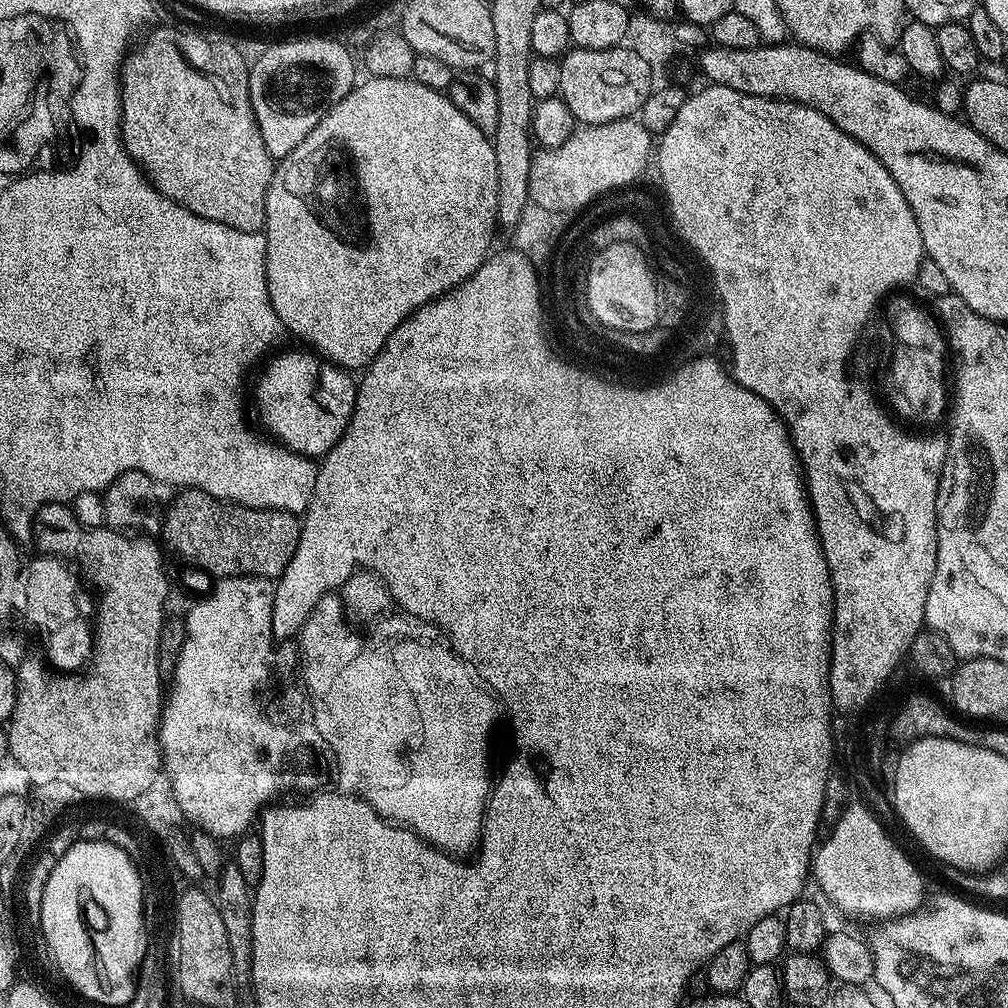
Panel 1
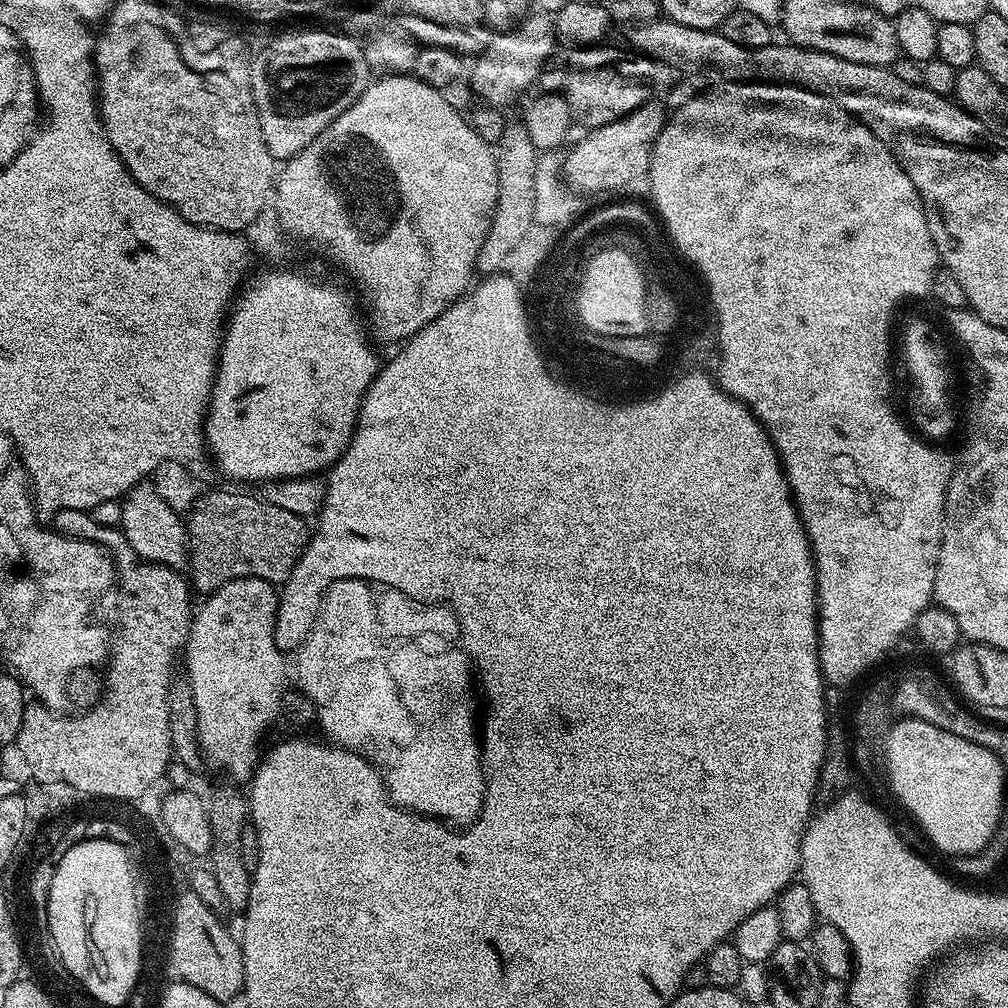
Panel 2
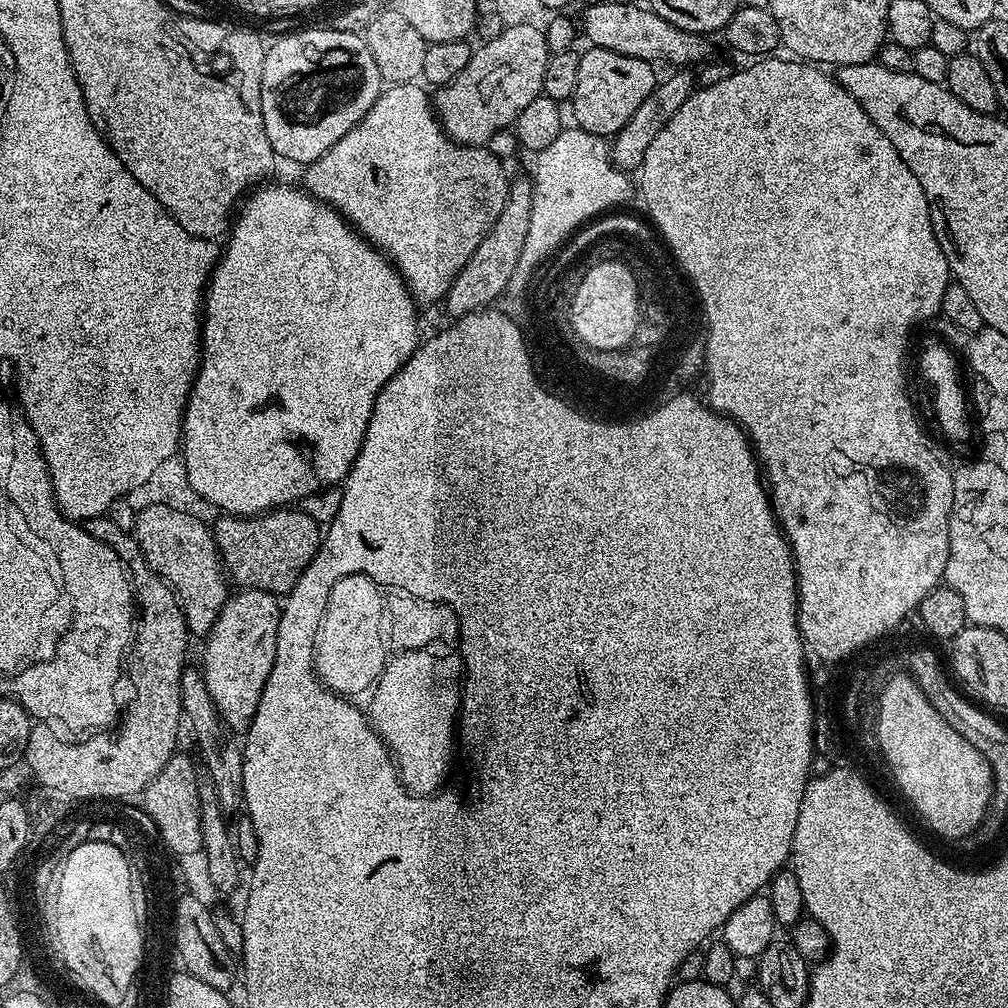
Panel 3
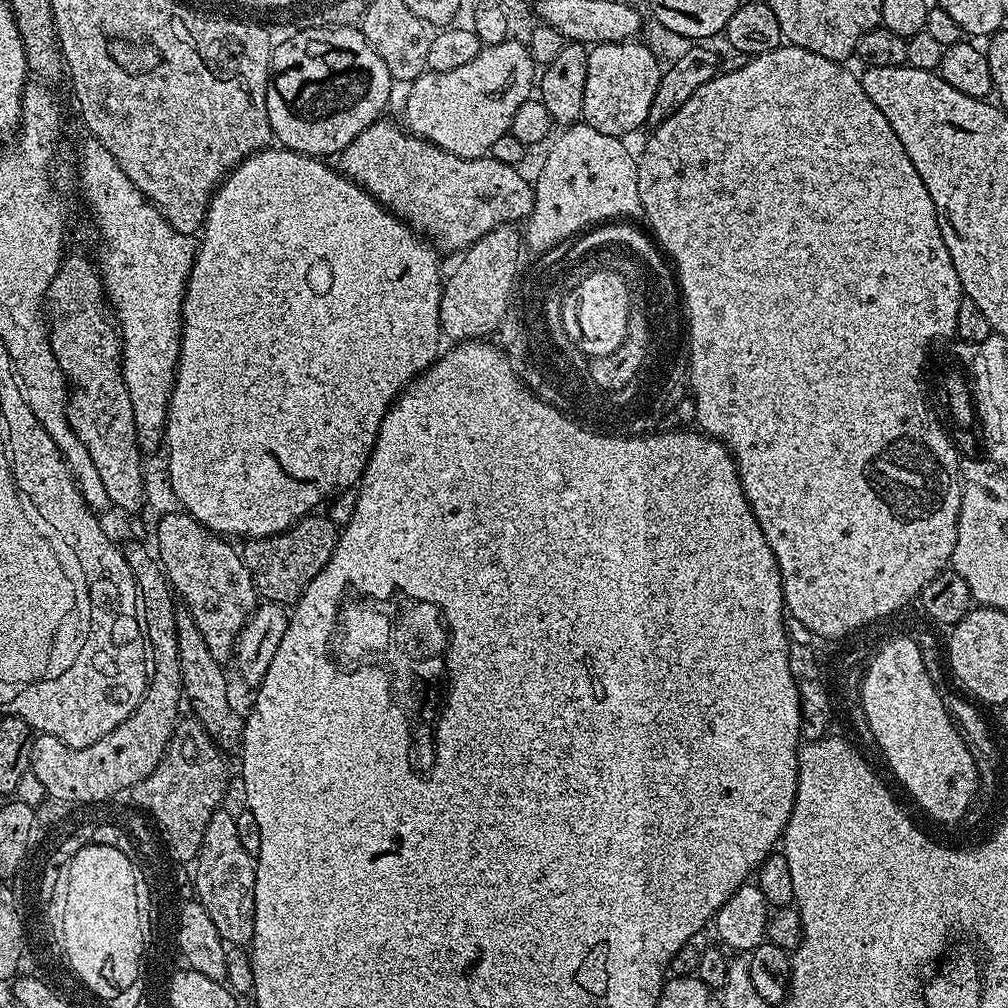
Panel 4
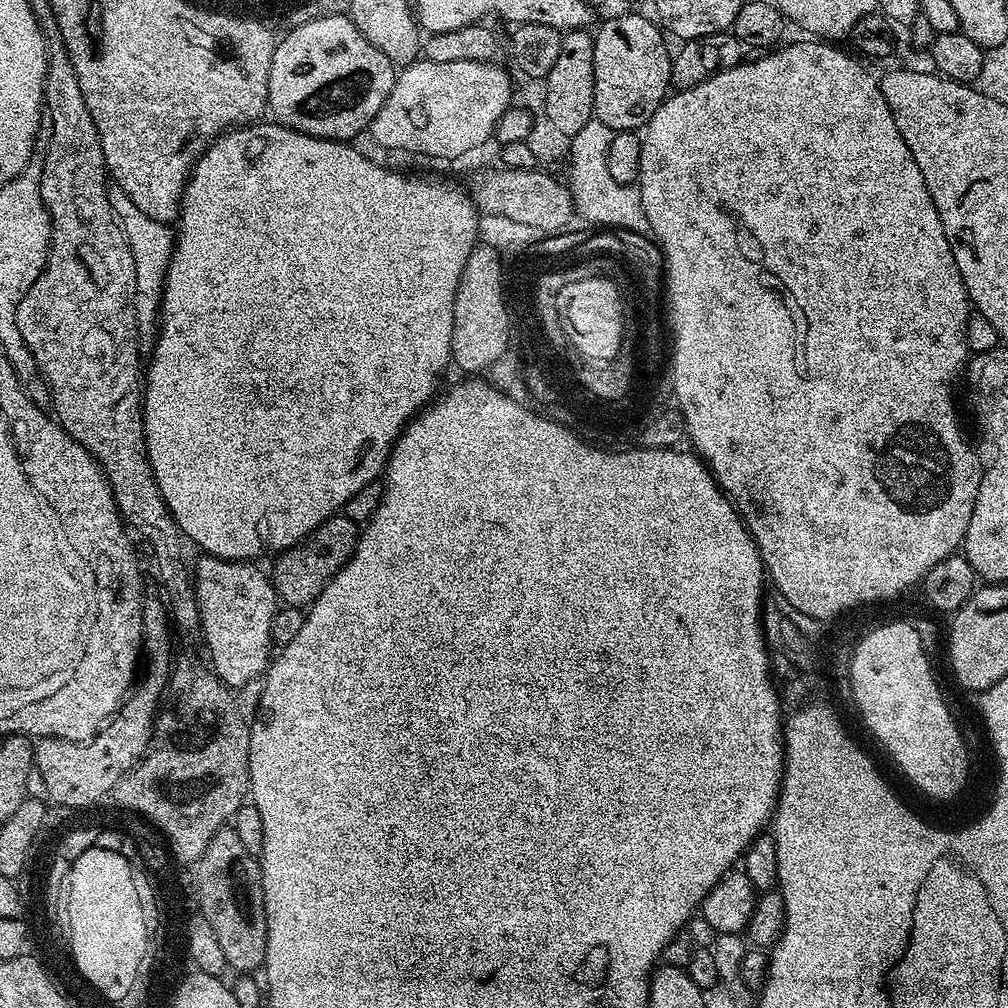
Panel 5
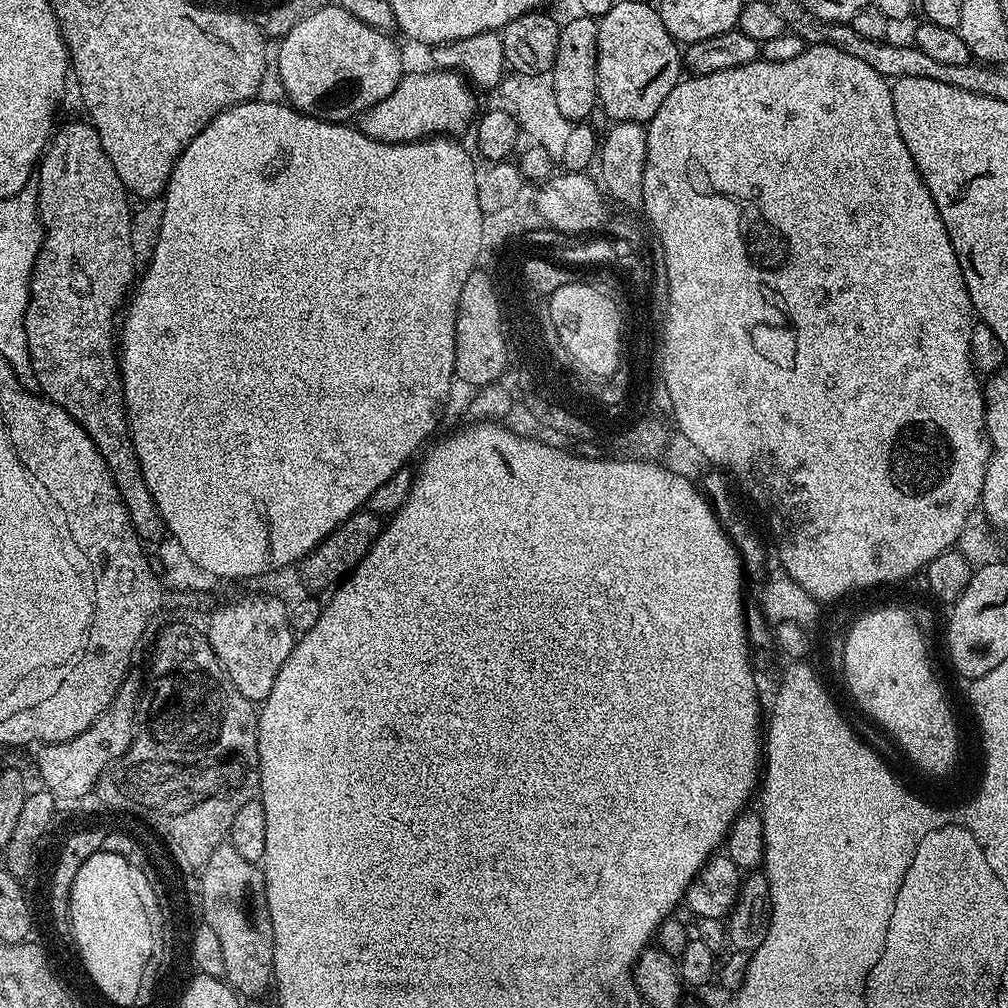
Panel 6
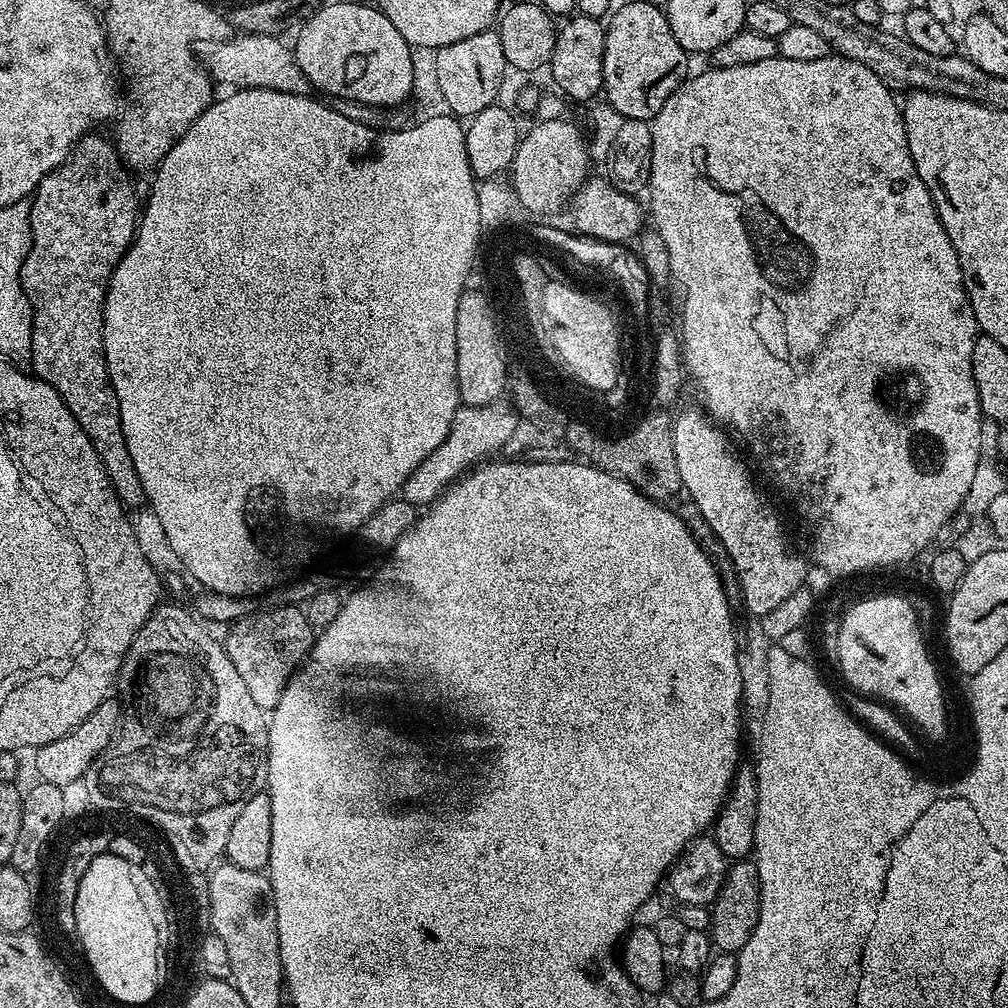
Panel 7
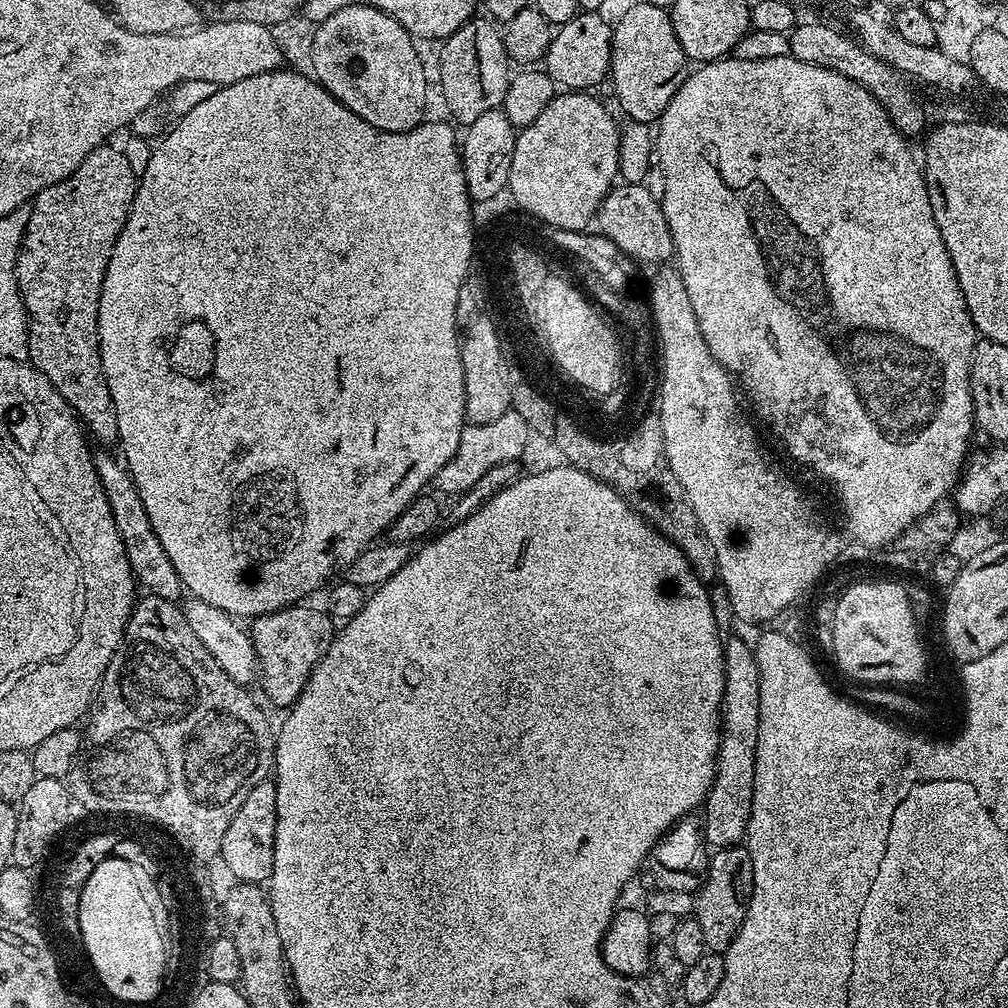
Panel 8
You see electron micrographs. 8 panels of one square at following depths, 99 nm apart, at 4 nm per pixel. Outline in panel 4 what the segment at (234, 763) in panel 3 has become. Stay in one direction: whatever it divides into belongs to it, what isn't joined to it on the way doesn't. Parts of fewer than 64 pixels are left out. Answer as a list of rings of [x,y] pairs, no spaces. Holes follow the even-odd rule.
[[[177,607],[175,614],[175,630],[178,638],[179,670],[182,673],[181,693],[188,701],[192,701],[193,717],[199,721],[201,726],[210,733],[212,740],[223,750],[237,749],[243,739],[243,732],[246,727],[245,717],[235,712],[229,700],[228,684],[222,670],[221,661],[214,658],[213,654],[206,647],[198,626],[194,623],[193,615],[188,608]]]

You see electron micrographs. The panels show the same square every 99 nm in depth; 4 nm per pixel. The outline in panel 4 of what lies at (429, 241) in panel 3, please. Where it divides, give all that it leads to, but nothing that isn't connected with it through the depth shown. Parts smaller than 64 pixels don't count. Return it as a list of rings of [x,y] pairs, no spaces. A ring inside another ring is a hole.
[[[381,118],[362,130],[362,134],[344,148],[342,171],[437,249],[459,253],[490,230],[503,224],[515,225],[516,220],[527,221],[531,216],[536,197],[533,185],[524,181],[513,165],[493,160],[491,155],[479,156],[477,160],[458,158],[396,124],[391,124],[388,118]]]

